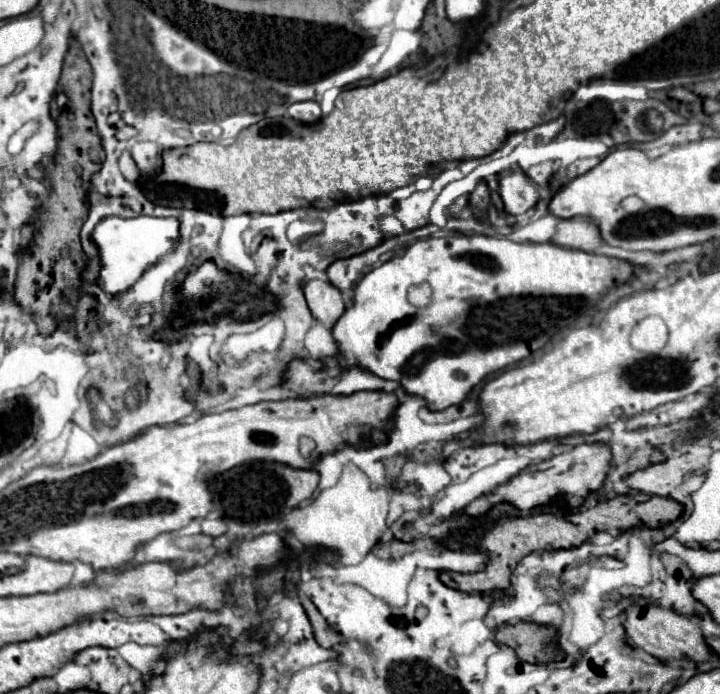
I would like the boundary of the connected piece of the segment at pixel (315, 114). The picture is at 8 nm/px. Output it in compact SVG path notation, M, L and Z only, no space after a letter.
M296 102L288 108L288 114L302 124L314 124L322 120L322 110L316 102Z

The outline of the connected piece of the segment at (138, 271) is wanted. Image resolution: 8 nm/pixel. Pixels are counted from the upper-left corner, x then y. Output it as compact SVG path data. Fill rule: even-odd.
M136 216L136 218L104 218L94 230L94 242L100 246L102 272L100 286L108 294L120 294L132 288L142 274L160 262L160 258L178 244L178 220L176 218L154 218L154 216Z

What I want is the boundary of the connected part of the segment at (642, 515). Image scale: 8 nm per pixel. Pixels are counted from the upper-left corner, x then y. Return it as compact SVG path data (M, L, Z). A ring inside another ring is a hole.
M630 494L630 496L616 496L612 500L598 502L594 508L572 512L572 514L534 514L528 518L502 518L494 524L494 528L484 538L458 538L466 546L472 546L476 550L490 554L490 564L484 572L476 574L458 574L458 572L442 572L440 578L444 584L458 588L462 592L488 592L488 590L506 590L510 588L510 576L512 568L516 564L534 552L554 552L554 550L568 550L574 546L584 544L586 540L594 538L596 532L608 532L614 538L620 536L626 530L642 528L644 524L648 528L662 528L664 524L674 522L684 512L684 506L672 498L662 496L650 496L650 494Z

